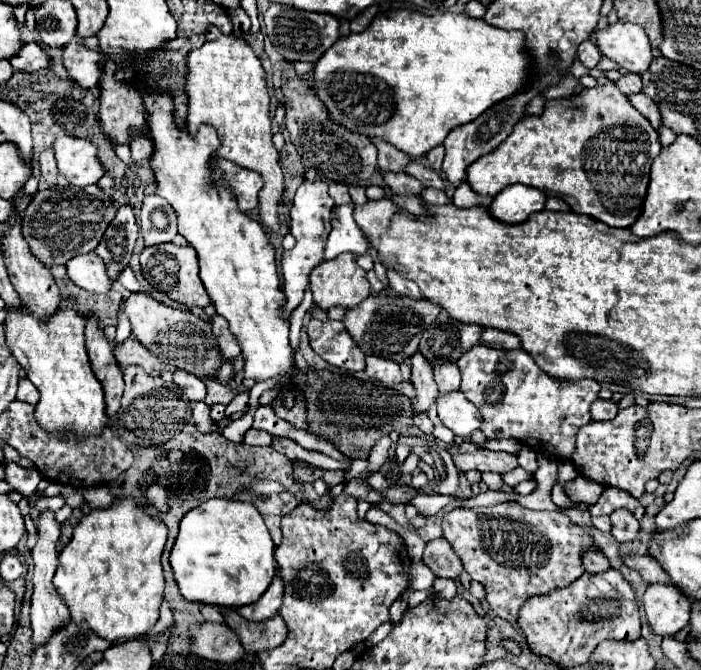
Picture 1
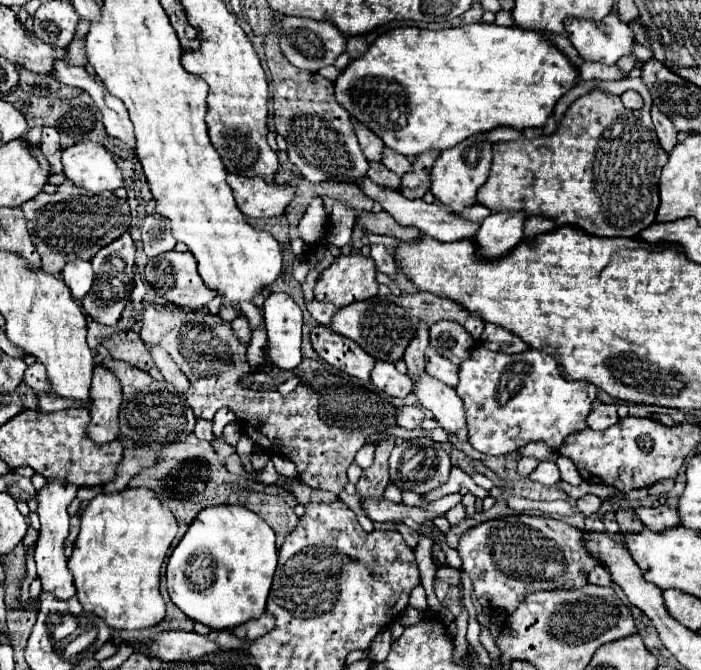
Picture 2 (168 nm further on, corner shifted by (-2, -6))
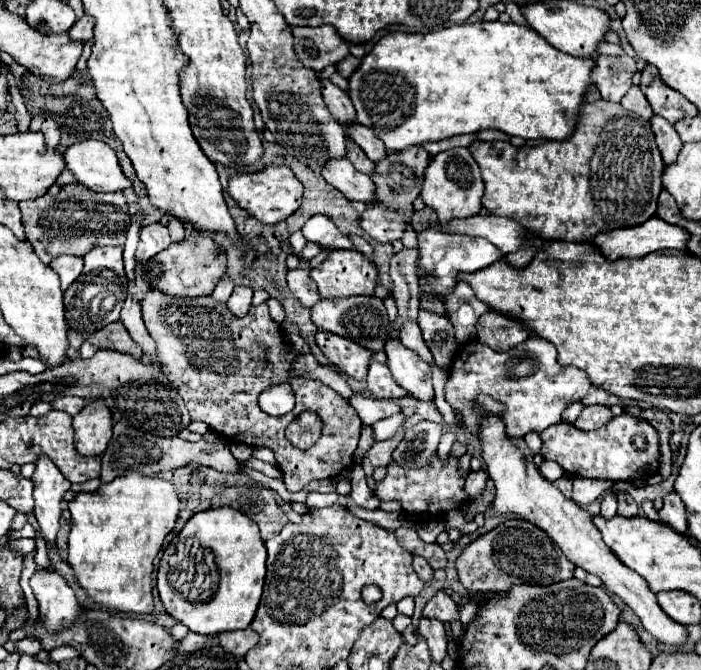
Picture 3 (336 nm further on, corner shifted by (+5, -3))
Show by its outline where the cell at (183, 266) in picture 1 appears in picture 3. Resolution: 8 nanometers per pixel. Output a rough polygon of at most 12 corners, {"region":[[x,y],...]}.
{"region":[[205,234],[171,244],[143,266],[175,298],[213,292],[227,258]]}

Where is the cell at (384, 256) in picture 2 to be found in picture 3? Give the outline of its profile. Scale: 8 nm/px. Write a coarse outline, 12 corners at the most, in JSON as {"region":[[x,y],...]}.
{"region":[[349,234],[355,250],[373,258],[373,246],[355,234]]}

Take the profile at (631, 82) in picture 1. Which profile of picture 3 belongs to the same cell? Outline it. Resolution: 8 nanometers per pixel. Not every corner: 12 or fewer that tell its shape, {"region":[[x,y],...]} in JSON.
{"region":[[631,86],[621,106],[645,120],[653,116],[639,86]]}

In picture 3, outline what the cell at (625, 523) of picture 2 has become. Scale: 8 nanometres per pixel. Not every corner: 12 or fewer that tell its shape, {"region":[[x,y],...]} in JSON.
{"region":[[617,494],[617,514],[637,516],[639,506],[629,494]]}

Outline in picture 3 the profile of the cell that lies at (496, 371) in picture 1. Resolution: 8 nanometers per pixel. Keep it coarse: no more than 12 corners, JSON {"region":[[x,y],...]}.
{"region":[[529,336],[509,352],[461,344],[445,400],[479,440],[487,394],[521,440],[561,424],[591,382]]}

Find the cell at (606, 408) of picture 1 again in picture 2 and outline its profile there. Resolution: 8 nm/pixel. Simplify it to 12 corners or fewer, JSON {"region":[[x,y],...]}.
{"region":[[616,405],[590,411],[590,429],[608,429],[618,421]]}

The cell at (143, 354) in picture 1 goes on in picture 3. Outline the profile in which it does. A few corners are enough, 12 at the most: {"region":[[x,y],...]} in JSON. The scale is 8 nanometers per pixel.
{"region":[[121,322],[107,324],[87,338],[103,350],[117,350],[137,360],[141,348]]}

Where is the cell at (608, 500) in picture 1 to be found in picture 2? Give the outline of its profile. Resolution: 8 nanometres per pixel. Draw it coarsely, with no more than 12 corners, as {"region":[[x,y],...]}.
{"region":[[676,505],[638,507],[648,529],[662,531],[682,525]]}

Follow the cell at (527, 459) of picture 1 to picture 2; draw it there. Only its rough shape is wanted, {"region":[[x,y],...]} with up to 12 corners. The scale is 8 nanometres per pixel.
{"region":[[542,461],[532,481],[544,485],[556,485],[560,481],[560,471],[556,463]]}

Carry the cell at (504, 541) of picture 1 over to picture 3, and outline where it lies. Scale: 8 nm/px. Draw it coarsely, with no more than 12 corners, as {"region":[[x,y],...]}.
{"region":[[523,518],[457,558],[469,594],[555,584],[575,564]]}

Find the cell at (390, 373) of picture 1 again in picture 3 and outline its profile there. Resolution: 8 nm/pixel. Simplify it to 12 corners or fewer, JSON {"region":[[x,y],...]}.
{"region":[[371,362],[367,388],[373,398],[403,398],[387,364]]}

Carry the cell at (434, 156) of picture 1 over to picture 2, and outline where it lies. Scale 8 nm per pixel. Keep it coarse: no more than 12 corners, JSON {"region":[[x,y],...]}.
{"region":[[438,151],[414,159],[402,175],[400,193],[420,199],[430,189],[430,169]]}

